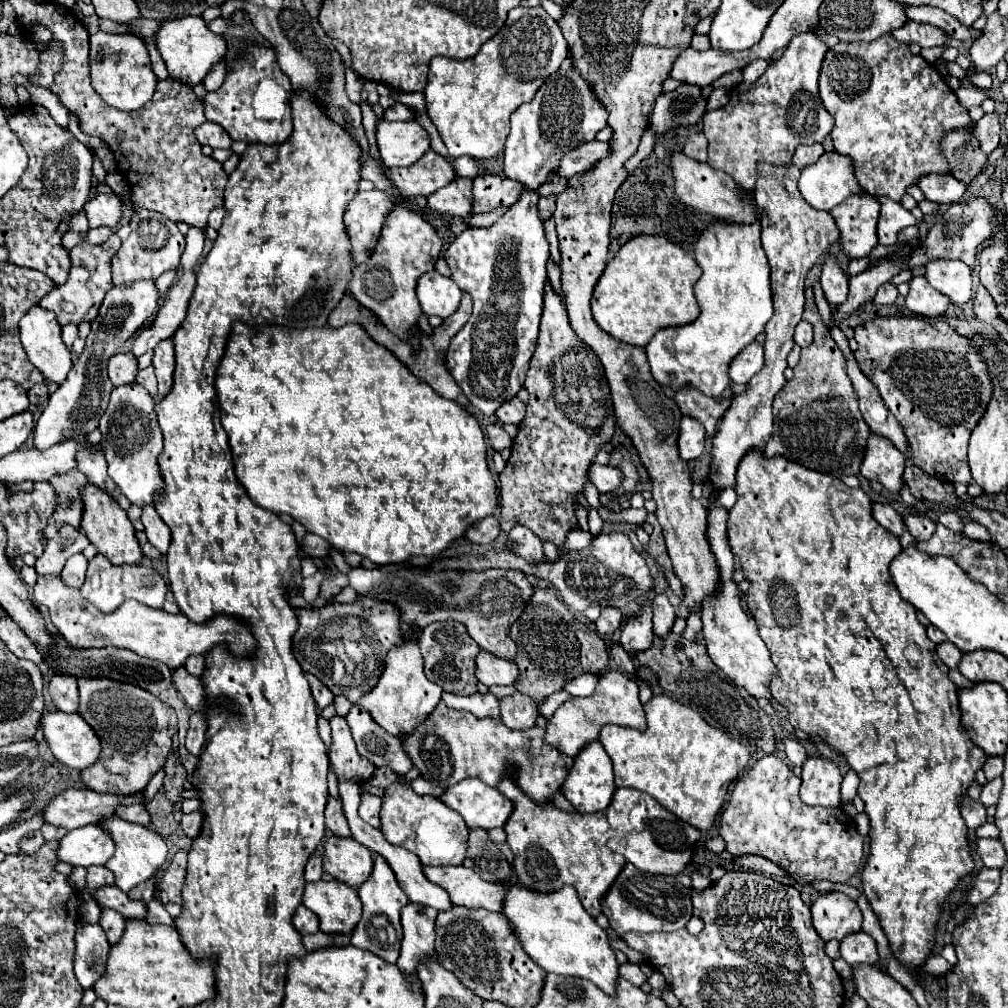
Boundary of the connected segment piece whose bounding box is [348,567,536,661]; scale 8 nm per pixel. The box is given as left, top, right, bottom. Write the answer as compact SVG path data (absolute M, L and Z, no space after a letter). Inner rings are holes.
M354 567L348 571L348 583L356 593L376 597L382 601L394 603L402 611L402 621L424 629L434 621L454 619L468 627L470 637L478 641L478 645L496 653L496 657L512 661L516 657L516 645L508 635L510 625L520 617L522 609L526 609L526 601L534 595L534 585L526 573L518 569L484 569L484 571L444 571L444 573L426 573L416 575L408 569L400 569L394 573L384 573L378 569L362 569ZM444 579L456 581L460 587L450 593L442 587Z

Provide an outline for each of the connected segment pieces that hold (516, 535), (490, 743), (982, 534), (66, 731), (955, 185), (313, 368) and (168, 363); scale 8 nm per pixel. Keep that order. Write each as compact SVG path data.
M516 525L510 531L510 541L514 541L516 555L522 555L530 563L542 563L544 561L544 551L542 551L542 541L530 533L524 525Z
M442 701L414 733L402 737L402 743L414 765L422 771L422 777L442 789L468 777L478 777L486 785L498 787L502 777L514 775L516 785L542 807L552 803L552 793L562 791L570 765L574 765L572 757L544 743L542 727L512 731L500 719L478 719L472 713L448 709Z
M970 521L966 527L964 527L964 535L974 539L974 541L988 541L988 535L986 535L986 527Z
M50 711L42 715L40 723L46 741L60 763L82 771L98 761L102 753L98 735L78 713L68 715L62 711Z
M926 175L922 177L922 181L918 183L920 189L924 191L928 201L936 201L940 205L952 205L962 201L968 185L958 181L952 175Z
M244 323L232 325L232 335L226 345L215 379L216 395L220 401L222 427L228 433L232 449L234 471L248 497L276 515L286 513L306 527L308 533L320 535L334 549L346 553L354 551L368 557L372 563L406 563L410 557L438 557L450 545L464 537L464 533L484 517L494 515L498 509L498 489L488 471L486 463L486 441L484 433L472 413L458 403L438 395L426 381L414 377L406 365L402 365L382 345L378 347L360 329L360 325L344 325L340 329L316 327L316 329L292 329L292 327L270 327L266 333L252 329Z
M172 339L160 341L154 347L152 365L154 365L156 377L158 377L158 395L156 395L156 399L160 401L172 387L172 375L174 375L174 343L172 343Z

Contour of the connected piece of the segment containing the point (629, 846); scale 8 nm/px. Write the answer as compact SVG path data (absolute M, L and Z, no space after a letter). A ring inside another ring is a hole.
M618 789L612 797L610 807L606 809L606 817L608 823L614 829L614 837L608 841L608 847L614 853L620 853L626 857L626 861L630 861L638 871L644 873L654 873L654 875L680 875L694 857L694 849L696 843L700 839L700 831L684 821L680 821L678 817L674 817L668 809L664 809L656 799L652 799L650 795L636 791L636 789ZM646 801L648 805L648 821L646 821L646 829L642 833L636 833L630 827L630 811L640 803Z

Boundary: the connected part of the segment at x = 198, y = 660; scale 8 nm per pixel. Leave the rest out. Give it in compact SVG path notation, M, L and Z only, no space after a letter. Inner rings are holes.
M192 655L192 657L186 659L184 667L186 667L186 671L188 671L190 675L202 677L202 673L204 673L204 669L206 669L206 657L204 657L204 655Z

